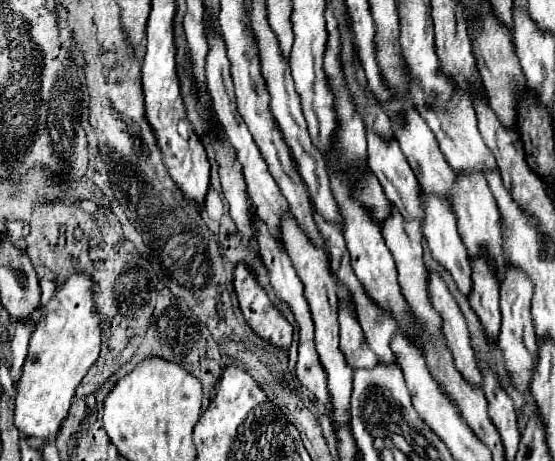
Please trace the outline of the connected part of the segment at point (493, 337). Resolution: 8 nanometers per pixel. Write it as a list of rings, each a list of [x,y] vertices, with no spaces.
[[[480,256],[478,260],[470,262],[472,264],[472,280],[474,280],[474,292],[470,292],[470,306],[476,312],[486,340],[490,344],[498,342],[498,334],[500,334],[500,294],[498,294],[498,280],[490,268],[490,262]]]

